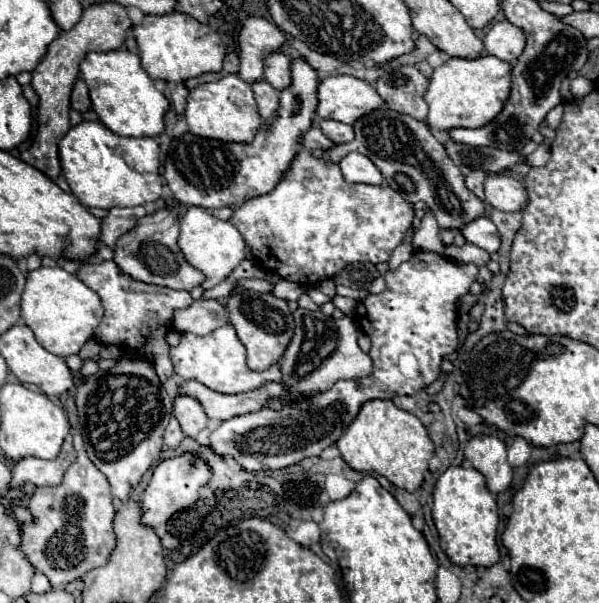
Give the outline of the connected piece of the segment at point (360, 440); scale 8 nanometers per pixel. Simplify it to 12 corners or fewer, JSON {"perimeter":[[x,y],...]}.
{"perimeter":[[374,399],[336,441],[354,471],[422,485],[434,443],[392,401]]}

